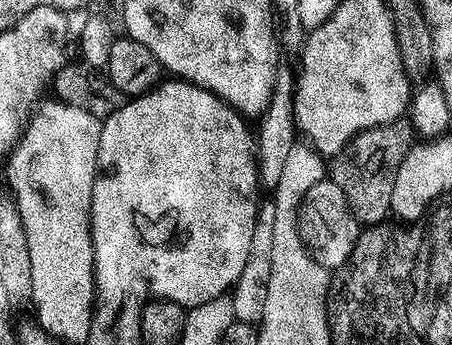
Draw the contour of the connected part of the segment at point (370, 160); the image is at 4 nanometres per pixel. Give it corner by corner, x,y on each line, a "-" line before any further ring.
403,121
370,127
353,136
330,160
329,178
335,182
337,189
341,189
341,193
345,193
353,217
359,224
379,225
389,215
393,181
397,181
397,169
401,169
401,161
412,146
410,136
408,124

